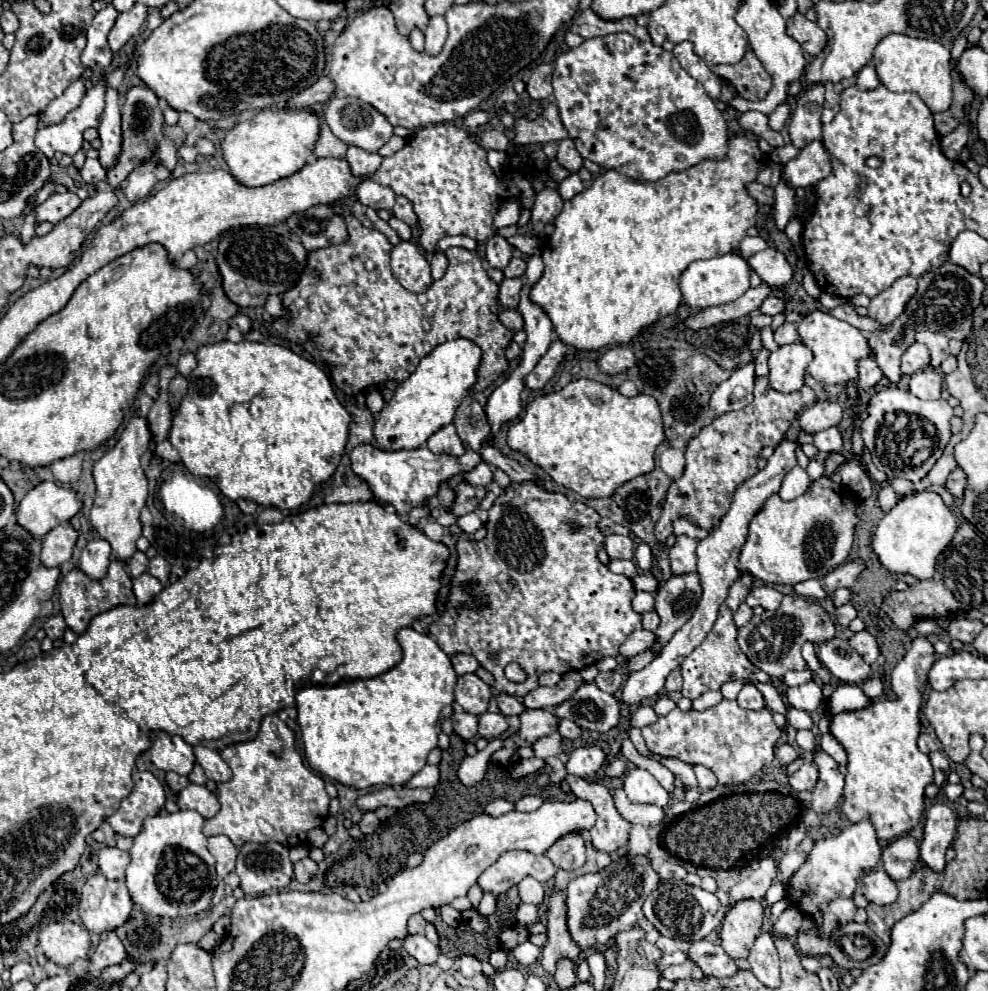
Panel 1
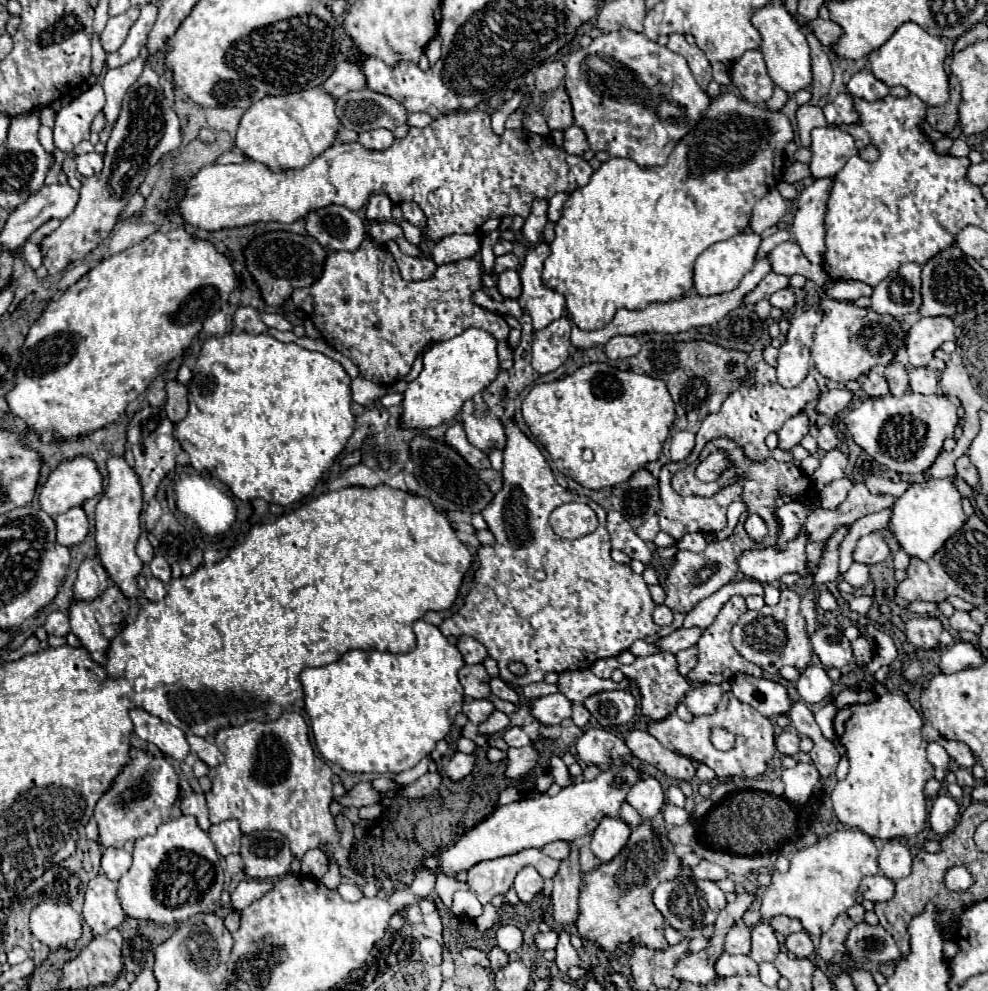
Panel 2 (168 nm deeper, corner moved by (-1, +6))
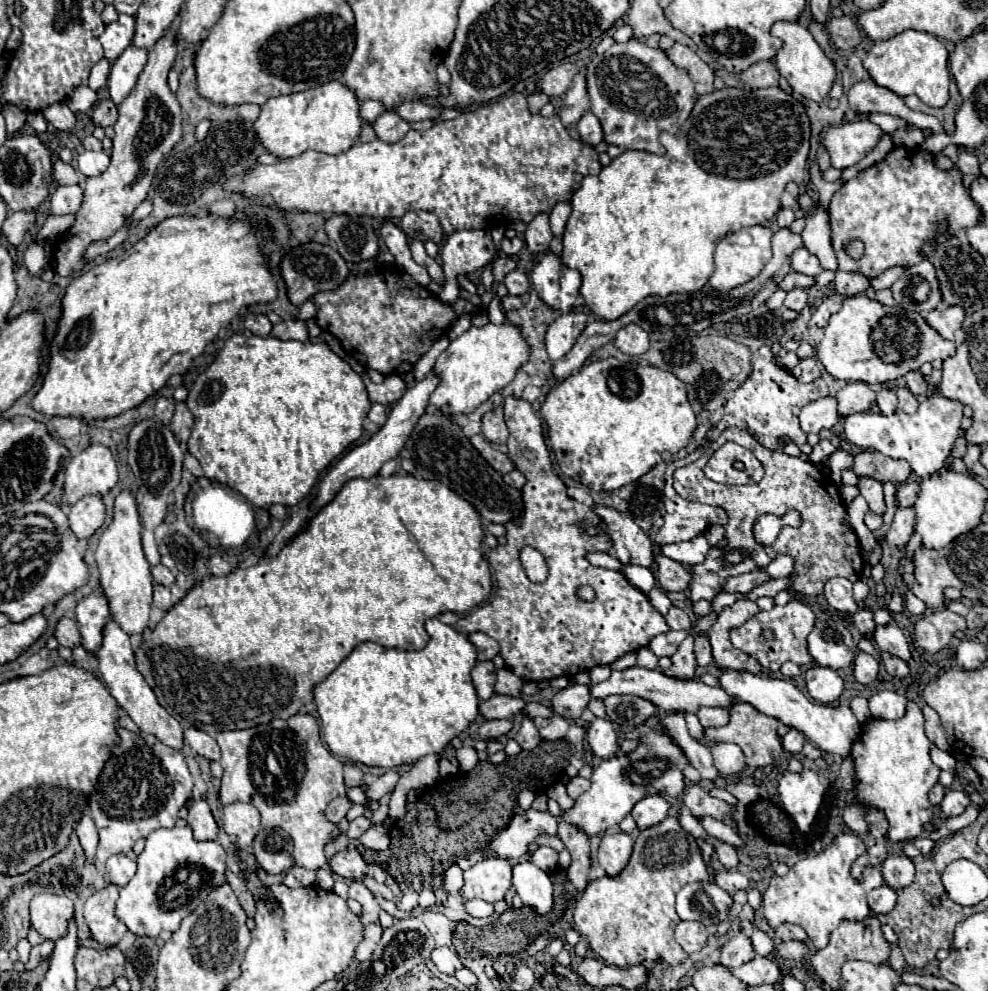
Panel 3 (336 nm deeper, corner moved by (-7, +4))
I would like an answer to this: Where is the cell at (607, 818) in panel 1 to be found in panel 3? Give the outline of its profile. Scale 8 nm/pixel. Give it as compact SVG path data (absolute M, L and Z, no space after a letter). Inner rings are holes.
M615 832L615 834L605 834L599 846L599 864L605 868L609 876L619 874L633 850L633 838L627 832Z

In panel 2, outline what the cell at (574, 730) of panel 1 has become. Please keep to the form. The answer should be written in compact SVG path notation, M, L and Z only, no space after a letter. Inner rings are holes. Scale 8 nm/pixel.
M573 704L573 722L579 728L585 728L589 724L589 718L591 718L591 714L583 704Z

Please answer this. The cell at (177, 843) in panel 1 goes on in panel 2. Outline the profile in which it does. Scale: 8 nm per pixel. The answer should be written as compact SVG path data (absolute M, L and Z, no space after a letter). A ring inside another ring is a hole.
M181 816L167 824L161 824L153 836L145 836L135 842L133 866L119 880L117 896L119 896L121 908L125 910L129 918L151 920L155 924L175 924L175 922L183 922L191 918L197 912L213 910L213 906L219 902L223 882L225 880L223 880L219 856L209 834L197 826L197 820L193 816Z

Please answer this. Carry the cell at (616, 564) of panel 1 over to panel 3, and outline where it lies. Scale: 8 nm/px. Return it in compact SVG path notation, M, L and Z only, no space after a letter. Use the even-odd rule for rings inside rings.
M627 564L623 568L623 574L627 576L627 580L637 586L639 590L643 592L649 592L653 586L655 586L655 578L651 574L649 568L643 568L643 566L635 566L635 564Z

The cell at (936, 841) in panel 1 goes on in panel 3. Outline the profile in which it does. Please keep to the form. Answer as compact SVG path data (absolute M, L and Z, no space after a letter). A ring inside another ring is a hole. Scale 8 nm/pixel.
M951 790L945 794L943 802L941 802L941 810L945 814L945 818L951 818L951 816L959 816L965 812L965 808L969 806L969 796L963 792L963 790Z

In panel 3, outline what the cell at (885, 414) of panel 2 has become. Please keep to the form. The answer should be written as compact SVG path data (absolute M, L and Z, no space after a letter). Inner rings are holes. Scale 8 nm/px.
M941 394L925 396L915 414L905 414L895 410L891 416L881 412L857 412L845 418L845 438L861 448L877 450L889 458L907 460L911 472L917 478L927 478L939 472L945 466L947 456L951 454L955 440L959 438L959 422L963 418L963 404L949 400Z

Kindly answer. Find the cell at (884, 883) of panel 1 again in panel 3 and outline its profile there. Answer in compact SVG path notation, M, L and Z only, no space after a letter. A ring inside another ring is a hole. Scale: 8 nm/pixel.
M883 884L879 888L873 888L867 894L867 900L869 900L869 908L875 914L887 914L887 912L893 910L893 906L897 902L897 894L895 894L893 888L889 888L887 884Z

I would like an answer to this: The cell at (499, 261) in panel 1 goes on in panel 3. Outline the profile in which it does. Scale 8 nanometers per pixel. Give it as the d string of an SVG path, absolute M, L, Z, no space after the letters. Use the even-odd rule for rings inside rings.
M503 238L501 242L501 250L507 254L507 256L513 256L513 254L519 254L519 250L523 248L523 240L521 238Z

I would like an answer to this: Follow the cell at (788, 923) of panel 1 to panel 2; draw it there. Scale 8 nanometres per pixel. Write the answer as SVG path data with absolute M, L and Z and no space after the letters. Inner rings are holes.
M775 916L771 920L771 926L773 926L775 932L779 932L783 936L789 936L793 932L801 932L803 930L803 926L801 926L799 920L793 920L793 918L787 918L787 916Z

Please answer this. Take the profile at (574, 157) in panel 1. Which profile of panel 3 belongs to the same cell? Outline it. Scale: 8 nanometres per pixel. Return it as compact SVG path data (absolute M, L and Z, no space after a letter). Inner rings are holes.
M587 112L587 114L579 120L577 132L579 132L579 136L581 136L581 142L585 142L585 144L589 144L589 146L597 146L597 144L603 140L601 124L599 124L599 120L597 120L591 112Z

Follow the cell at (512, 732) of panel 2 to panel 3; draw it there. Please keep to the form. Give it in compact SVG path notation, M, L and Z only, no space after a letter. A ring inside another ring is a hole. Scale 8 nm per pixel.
M529 718L523 720L523 724L521 724L521 728L519 728L517 736L515 736L515 742L517 742L523 750L533 750L533 748L541 742L541 736L539 736L537 726L535 726L533 720L529 720Z

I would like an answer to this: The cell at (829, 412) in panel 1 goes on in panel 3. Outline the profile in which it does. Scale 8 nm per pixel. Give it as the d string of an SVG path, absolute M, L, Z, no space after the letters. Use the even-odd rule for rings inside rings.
M849 382L835 394L835 398L837 398L837 412L841 416L865 412L875 404L875 392L865 382Z

